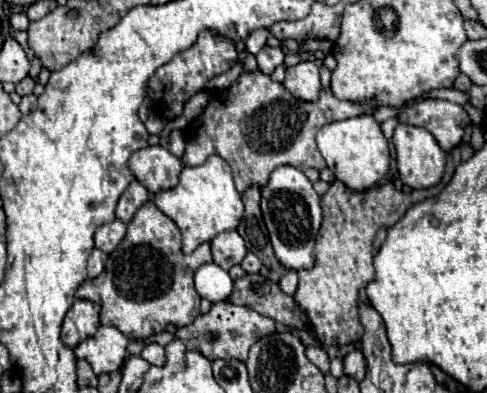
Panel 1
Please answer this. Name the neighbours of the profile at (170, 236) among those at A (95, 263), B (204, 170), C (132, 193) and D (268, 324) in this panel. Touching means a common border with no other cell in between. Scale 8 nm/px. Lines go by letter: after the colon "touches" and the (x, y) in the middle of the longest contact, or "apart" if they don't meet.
A: touches (101, 271)
B: touches (178, 229)
C: touches (138, 209)
D: touches (189, 323)

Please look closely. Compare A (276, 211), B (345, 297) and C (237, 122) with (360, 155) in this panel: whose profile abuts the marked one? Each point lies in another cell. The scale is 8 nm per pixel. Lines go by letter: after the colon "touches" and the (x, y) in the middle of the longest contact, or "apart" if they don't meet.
A: apart
B: touches (354, 190)
C: touches (330, 123)

